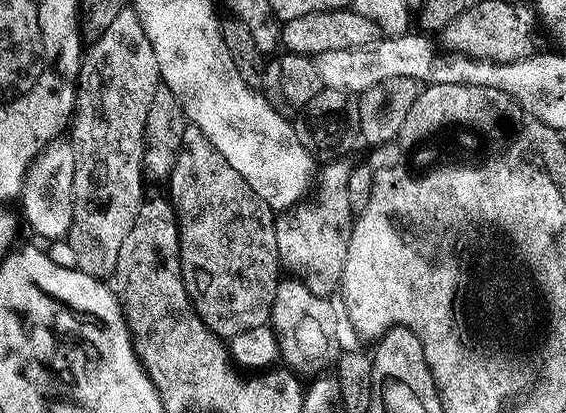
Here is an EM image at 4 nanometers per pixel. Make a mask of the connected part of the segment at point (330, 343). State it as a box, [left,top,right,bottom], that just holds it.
[271,279,338,370]

